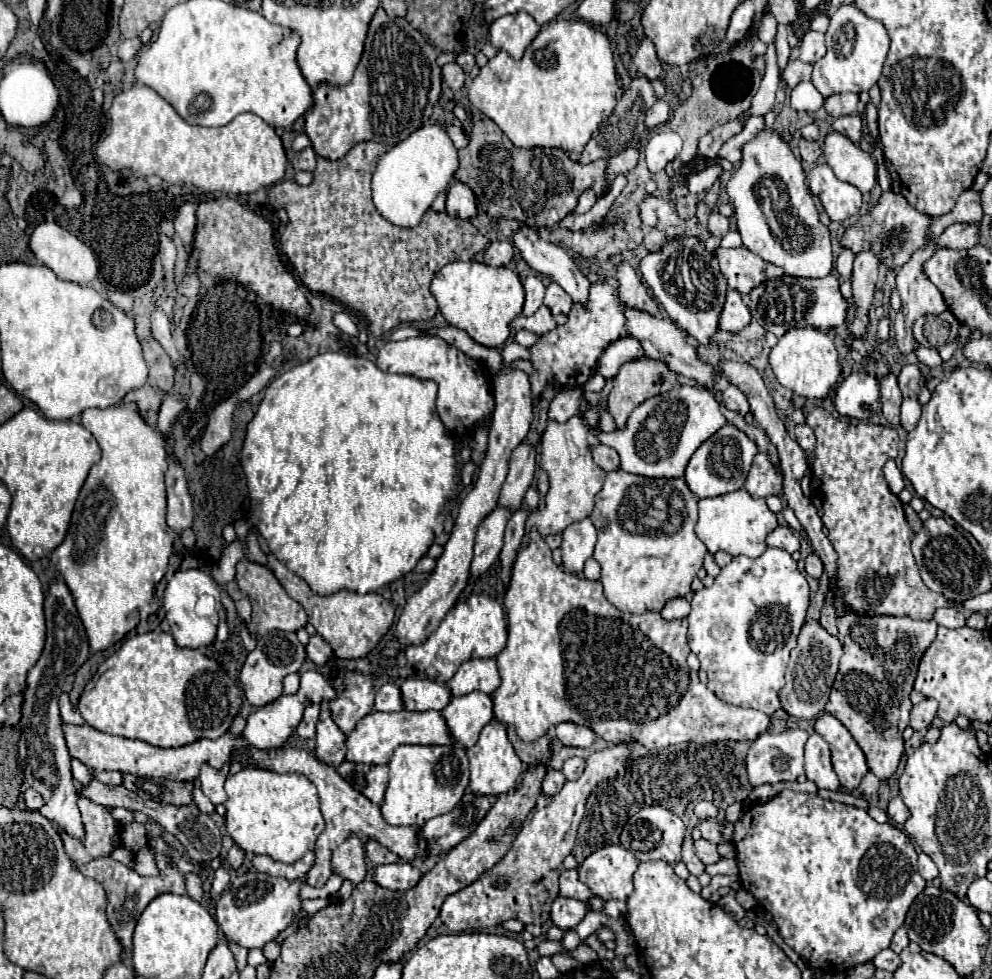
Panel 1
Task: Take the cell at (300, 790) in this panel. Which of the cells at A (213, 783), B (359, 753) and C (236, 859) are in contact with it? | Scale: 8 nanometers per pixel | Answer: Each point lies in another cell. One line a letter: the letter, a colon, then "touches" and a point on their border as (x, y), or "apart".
A: touches (225, 791)
B: apart
C: touches (241, 849)

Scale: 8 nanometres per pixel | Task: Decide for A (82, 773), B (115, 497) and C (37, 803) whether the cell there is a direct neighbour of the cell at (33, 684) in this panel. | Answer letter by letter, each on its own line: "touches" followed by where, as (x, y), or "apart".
A: touches (71, 771)
B: touches (77, 611)
C: touches (43, 799)

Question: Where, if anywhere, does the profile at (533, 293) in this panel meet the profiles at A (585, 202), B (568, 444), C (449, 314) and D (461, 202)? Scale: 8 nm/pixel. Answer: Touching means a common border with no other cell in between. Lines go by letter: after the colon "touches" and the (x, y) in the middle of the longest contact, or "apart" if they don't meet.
A: apart
B: apart
C: touches (524, 294)
D: apart

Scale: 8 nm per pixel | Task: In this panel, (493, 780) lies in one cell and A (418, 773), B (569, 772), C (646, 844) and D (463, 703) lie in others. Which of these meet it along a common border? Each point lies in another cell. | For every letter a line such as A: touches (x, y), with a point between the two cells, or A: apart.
A: touches (468, 767)
B: apart
C: apart
D: touches (479, 733)

